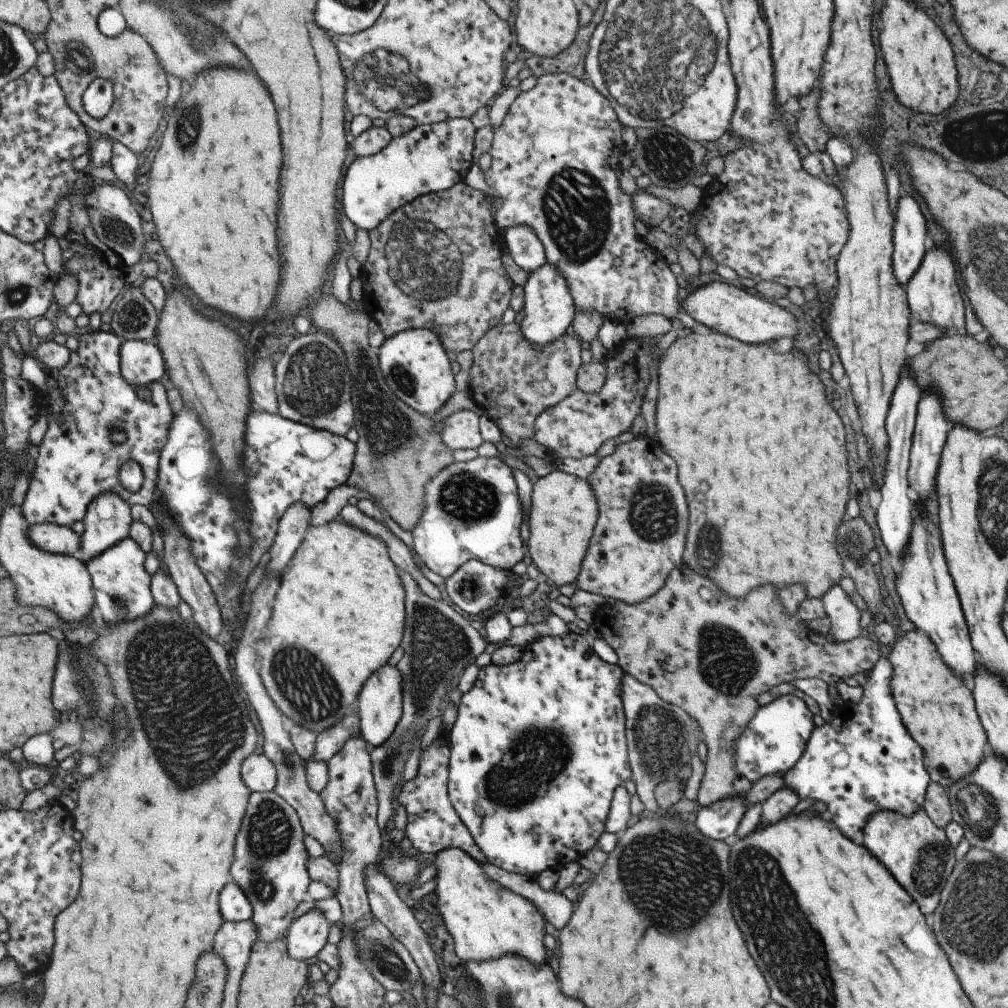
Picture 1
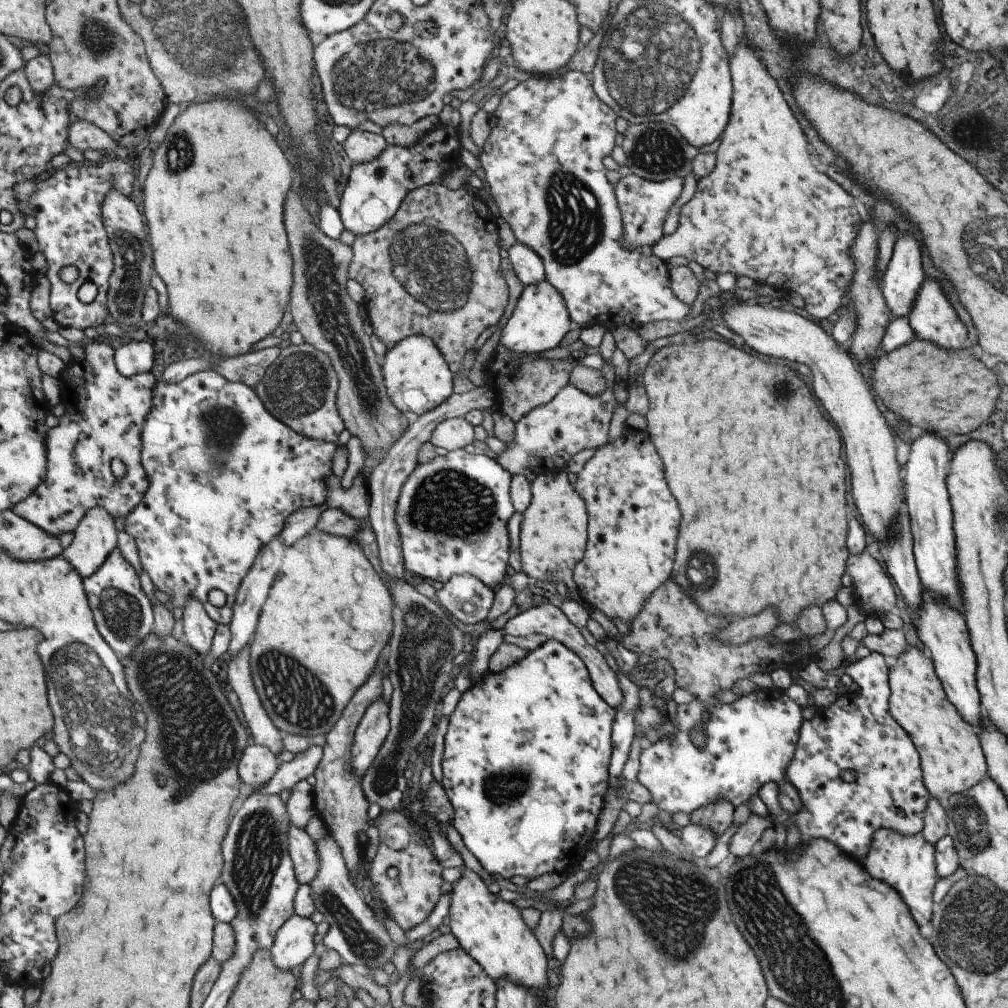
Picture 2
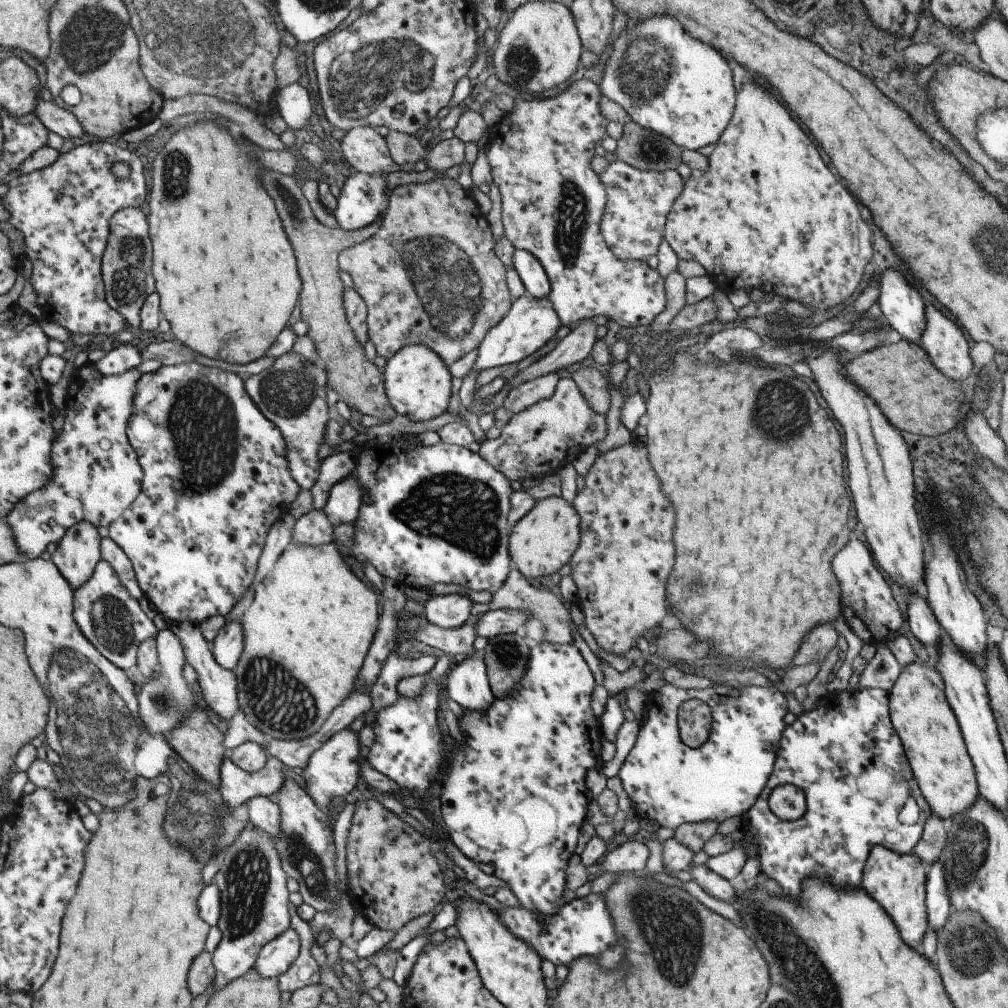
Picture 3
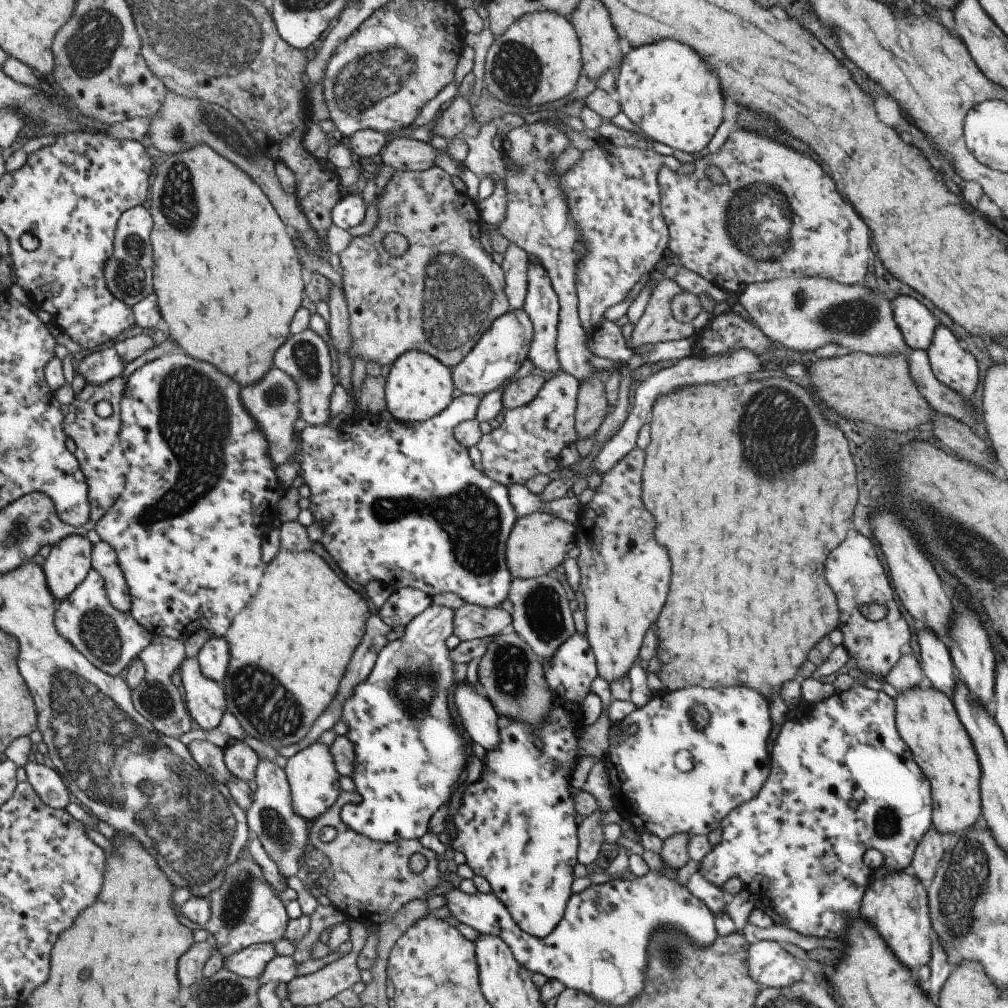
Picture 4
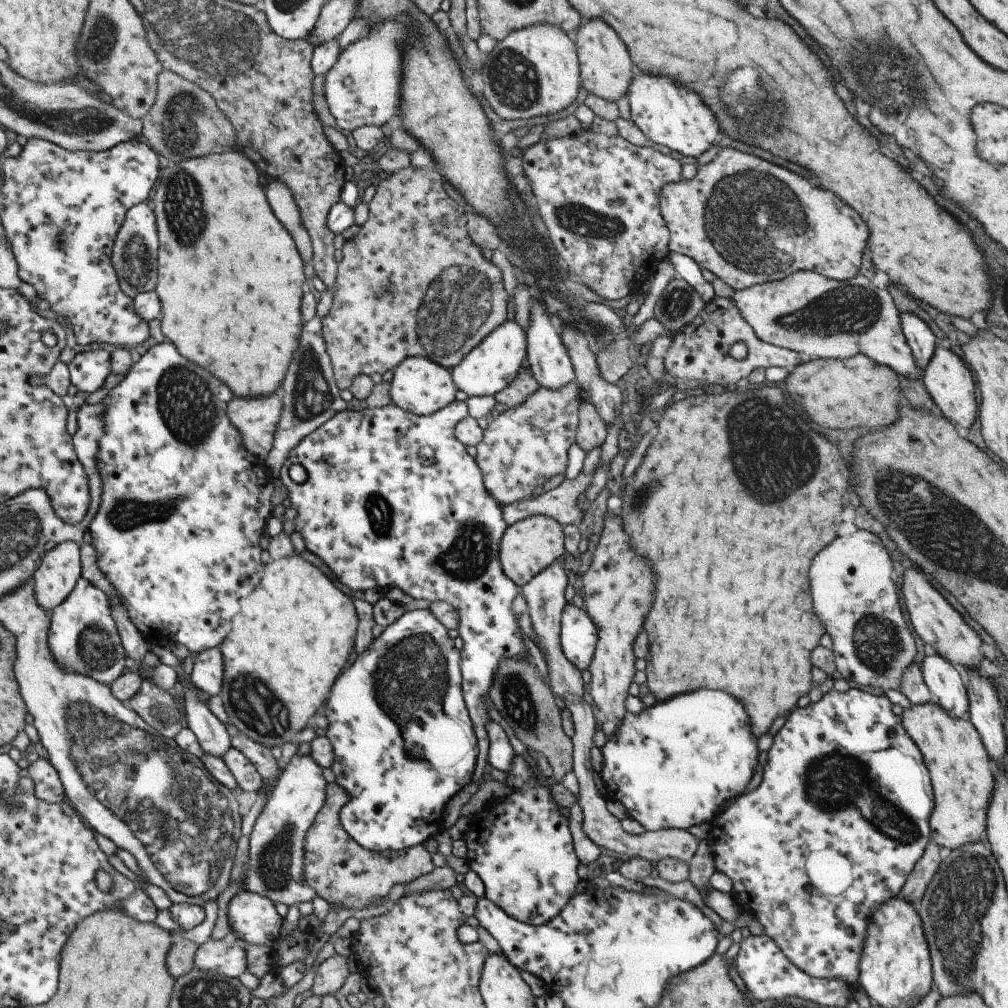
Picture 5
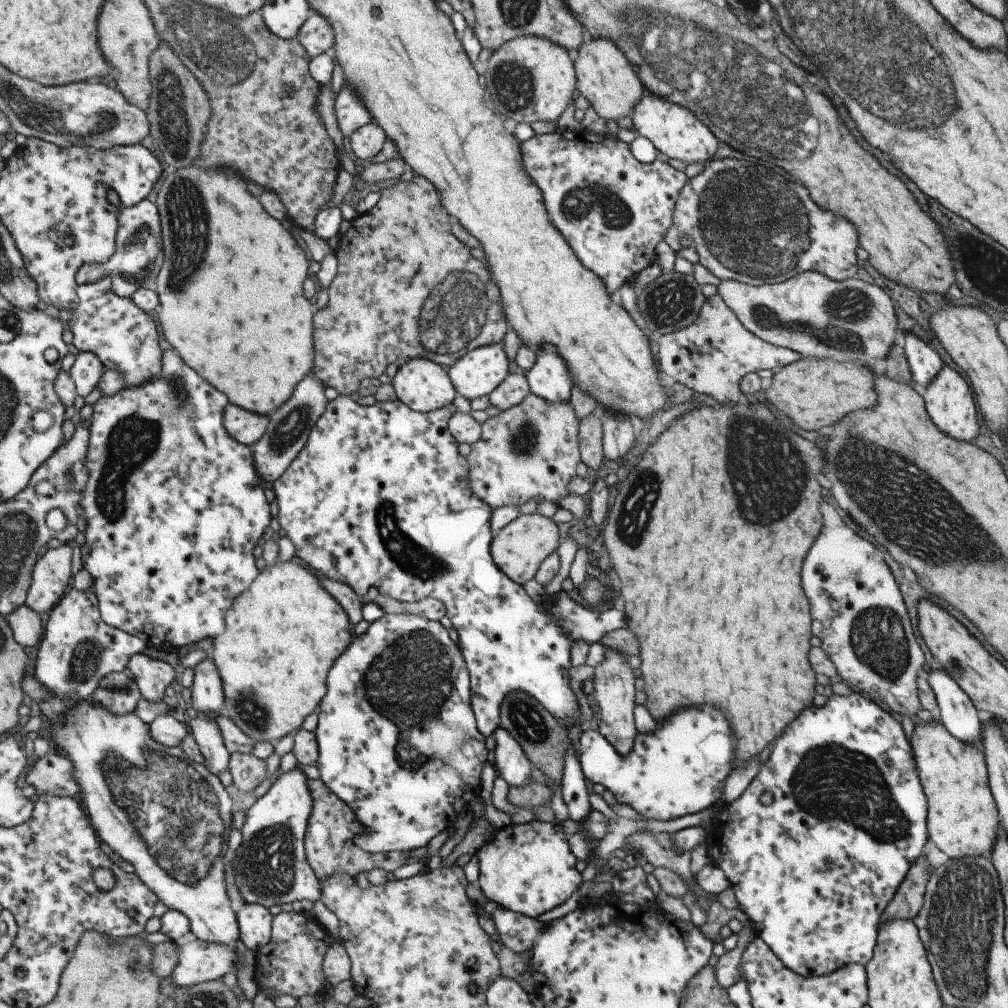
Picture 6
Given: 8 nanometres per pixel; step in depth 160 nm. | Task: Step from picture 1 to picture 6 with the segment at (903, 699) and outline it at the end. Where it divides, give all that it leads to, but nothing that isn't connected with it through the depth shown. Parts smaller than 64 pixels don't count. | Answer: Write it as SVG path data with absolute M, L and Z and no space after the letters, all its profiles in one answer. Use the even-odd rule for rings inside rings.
M919 720L908 741L925 795L928 839L949 859L991 850L1001 828L979 742L974 745L954 739L937 720Z

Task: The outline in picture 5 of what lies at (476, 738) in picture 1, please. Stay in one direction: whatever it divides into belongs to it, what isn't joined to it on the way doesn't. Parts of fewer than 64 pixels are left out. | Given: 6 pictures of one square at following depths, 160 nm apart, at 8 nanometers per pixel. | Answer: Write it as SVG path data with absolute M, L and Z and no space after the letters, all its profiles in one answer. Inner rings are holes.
M571 602L563 607L560 618L559 642L562 653L565 658L575 667L579 672L588 670L591 662L593 662L594 648L597 644L598 630L595 626L591 616L589 616L585 608L576 608ZM515 755L512 767L505 772L512 791L497 801L487 802L477 816L484 817L478 821L471 819L471 825L465 832L463 840L467 844L467 865L482 880L485 896L498 904L509 916L522 923L541 926L551 922L562 911L567 901L575 893L575 885L580 880L576 868L578 857L574 853L572 836L567 830L567 820L559 812L559 805L552 795L551 786L543 786L537 780L536 767L529 755Z

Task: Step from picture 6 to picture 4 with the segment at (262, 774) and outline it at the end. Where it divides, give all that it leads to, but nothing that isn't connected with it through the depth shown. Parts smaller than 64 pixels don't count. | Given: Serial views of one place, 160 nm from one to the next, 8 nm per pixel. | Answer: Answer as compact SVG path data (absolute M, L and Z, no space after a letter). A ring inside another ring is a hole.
M241 741L226 748L225 760L229 770L237 778L247 782L256 780L260 759L247 742Z

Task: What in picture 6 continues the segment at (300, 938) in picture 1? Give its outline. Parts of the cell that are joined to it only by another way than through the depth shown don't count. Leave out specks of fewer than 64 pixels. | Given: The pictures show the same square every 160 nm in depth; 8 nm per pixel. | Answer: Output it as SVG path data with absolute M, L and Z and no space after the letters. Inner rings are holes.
M197 938L179 947L179 954L180 964L171 976L178 987L193 987L235 971L235 949L225 943L203 942Z

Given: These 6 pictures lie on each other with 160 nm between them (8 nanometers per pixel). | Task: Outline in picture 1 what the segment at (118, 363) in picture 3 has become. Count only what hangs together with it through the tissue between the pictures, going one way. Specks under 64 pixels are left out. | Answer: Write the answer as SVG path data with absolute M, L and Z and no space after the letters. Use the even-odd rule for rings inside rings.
M124 341L122 375L132 385L151 385L165 376L165 358L153 342Z

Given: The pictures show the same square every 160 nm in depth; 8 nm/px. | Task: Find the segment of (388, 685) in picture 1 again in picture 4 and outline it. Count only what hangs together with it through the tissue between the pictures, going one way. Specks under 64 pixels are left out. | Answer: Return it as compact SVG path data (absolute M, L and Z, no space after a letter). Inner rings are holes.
M323 742L313 743L305 750L298 752L287 760L286 773L291 783L295 810L307 820L325 814L342 794L338 765L335 762L331 747Z

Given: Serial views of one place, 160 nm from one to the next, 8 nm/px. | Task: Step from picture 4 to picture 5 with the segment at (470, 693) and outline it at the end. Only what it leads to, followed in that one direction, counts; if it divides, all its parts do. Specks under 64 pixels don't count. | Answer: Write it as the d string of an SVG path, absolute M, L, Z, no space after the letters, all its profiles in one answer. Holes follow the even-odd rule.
M491 719L486 727L490 736L488 762L498 770L508 772L516 755L513 746L511 746L511 740L509 740L509 736L507 736L507 732L501 723Z

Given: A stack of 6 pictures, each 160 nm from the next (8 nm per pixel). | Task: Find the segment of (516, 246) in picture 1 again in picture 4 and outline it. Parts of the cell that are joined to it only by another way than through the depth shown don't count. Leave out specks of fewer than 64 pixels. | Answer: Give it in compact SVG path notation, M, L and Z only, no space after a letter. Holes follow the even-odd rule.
M530 260L529 286L526 296L524 309L534 321L535 336L534 342L531 345L530 360L535 371L543 373L550 377L560 372L559 363L555 356L555 339L556 339L556 319L557 319L557 300L555 289L549 274L549 271L541 264L534 263Z

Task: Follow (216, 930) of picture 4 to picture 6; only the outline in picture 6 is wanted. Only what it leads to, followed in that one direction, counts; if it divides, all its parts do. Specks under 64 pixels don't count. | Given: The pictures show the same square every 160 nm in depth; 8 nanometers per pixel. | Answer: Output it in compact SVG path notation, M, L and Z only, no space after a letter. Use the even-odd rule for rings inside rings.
M245 902L237 907L237 916L242 942L257 954L271 942L274 915L264 904Z

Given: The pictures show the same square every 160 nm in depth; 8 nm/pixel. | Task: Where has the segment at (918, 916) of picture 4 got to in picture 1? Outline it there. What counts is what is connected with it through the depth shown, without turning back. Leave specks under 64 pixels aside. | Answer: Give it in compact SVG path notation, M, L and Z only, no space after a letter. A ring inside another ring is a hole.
M922 808L911 816L883 810L874 812L866 820L862 835L862 845L891 872L899 886L903 886L903 890L918 904L919 910L931 914L939 904L940 892L956 863L955 847L947 840L944 829L937 828Z

